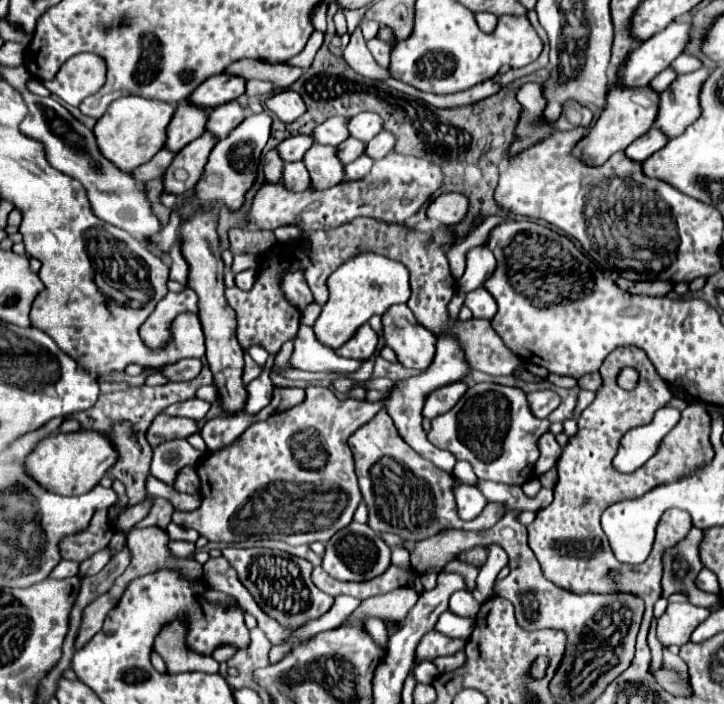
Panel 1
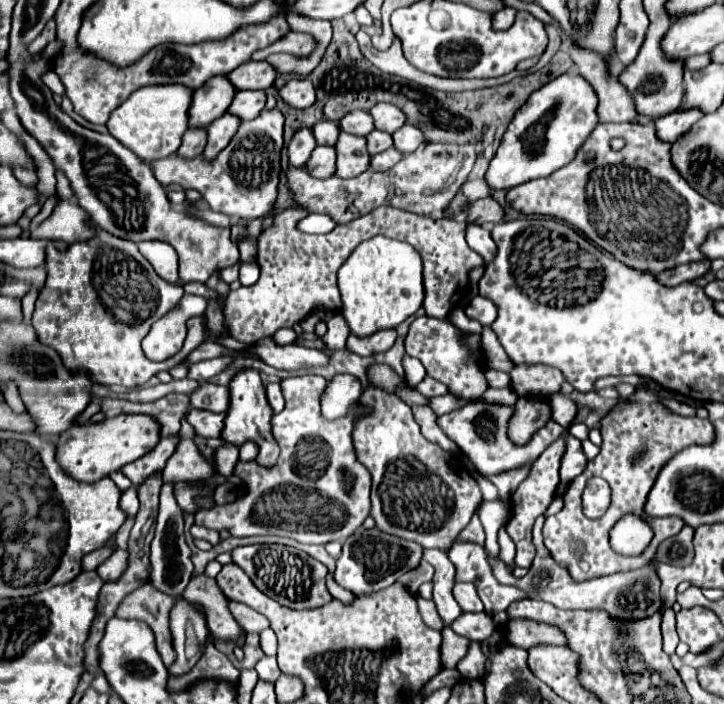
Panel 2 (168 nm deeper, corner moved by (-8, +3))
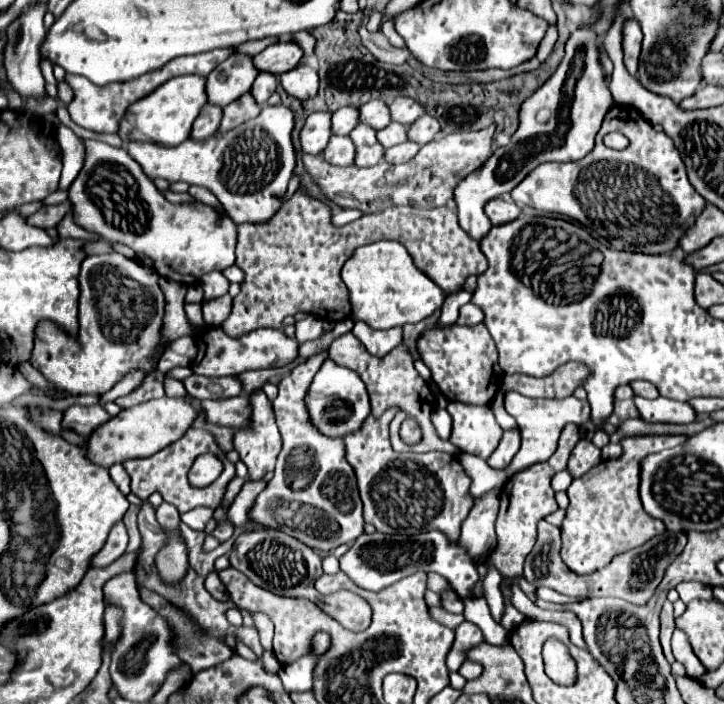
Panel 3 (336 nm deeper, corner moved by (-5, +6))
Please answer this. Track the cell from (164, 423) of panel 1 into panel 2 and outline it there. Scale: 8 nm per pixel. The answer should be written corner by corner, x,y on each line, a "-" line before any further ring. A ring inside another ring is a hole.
196,408
188,412
188,422
202,438
218,438
224,426
224,418
226,418
226,412
214,414
210,410
196,410

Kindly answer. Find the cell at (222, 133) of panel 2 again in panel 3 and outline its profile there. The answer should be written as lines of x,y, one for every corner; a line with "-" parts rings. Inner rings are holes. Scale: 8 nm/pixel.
241,95
237,101
233,101
231,105
223,107
223,119
221,119
221,125
217,129
217,133
227,133
231,129
235,129
237,125
249,121
251,117
259,115
261,107
251,99
251,95

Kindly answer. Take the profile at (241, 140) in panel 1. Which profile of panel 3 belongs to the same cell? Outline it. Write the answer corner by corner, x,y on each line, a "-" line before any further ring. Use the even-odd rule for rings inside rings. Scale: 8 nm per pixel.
263,105
255,119
249,119
229,133
213,135
207,141
187,139
177,147
131,141
127,145
127,153
137,159
149,179
161,177
169,183
185,181
189,185
209,189
235,223
265,223
281,207
281,195
293,175
295,151
291,145
291,129
291,109
283,105

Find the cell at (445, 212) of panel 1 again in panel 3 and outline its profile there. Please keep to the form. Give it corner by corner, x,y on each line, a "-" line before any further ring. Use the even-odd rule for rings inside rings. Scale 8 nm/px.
493,199
485,205
485,215
491,219
493,225
503,225
519,215
519,207
515,203
505,203
501,199

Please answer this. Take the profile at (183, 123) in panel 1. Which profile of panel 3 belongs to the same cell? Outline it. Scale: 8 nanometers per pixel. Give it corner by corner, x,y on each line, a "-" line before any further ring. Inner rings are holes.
237,51
217,65
209,75
207,75
207,103
209,105
219,105
225,107
239,99
241,95
249,93
255,77
259,73
255,71
251,57
249,55
239,55

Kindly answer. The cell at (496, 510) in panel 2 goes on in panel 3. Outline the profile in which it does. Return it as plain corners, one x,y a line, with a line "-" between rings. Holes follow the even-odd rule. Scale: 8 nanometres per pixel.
487,565
487,573
483,575
483,593
495,621
499,621
503,615
503,597
499,591
499,583
501,583
501,573
495,571
495,567

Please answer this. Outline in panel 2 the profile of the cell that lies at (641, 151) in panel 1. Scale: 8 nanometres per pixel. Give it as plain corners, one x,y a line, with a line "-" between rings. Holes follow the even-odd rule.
688,108
688,110
676,110
666,114
664,118
656,120
656,130
658,130
658,138
664,142
676,142
684,132
688,132
692,128
694,122
698,122
702,118
702,110
698,108

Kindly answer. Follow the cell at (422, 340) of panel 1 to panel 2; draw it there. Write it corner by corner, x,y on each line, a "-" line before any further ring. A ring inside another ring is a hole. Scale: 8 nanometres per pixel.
420,316
412,322
406,336
406,354
418,358
428,376
446,384
454,396
460,398
478,398
486,392
488,382
484,378
484,356
480,348
470,348
466,344
466,332
458,330
450,320
438,320
430,316

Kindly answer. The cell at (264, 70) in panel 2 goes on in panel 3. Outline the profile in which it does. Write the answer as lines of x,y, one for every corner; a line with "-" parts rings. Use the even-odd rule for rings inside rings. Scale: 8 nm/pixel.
279,41
259,55
253,57
253,65
257,71
267,71
271,75
281,75
285,71
291,71
299,65
299,59
303,57
303,51
293,41

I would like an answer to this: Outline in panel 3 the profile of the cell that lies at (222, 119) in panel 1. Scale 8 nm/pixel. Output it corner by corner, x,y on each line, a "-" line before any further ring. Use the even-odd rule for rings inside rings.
259,73
249,93
253,95
253,99
259,105
263,105
263,103
267,103
267,99
275,91
275,87
277,87
277,77
275,75
271,75
271,73

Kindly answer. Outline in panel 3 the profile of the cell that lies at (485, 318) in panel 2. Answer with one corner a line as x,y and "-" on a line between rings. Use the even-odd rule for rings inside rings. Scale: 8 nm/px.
467,303
467,305
463,305
461,309
459,309
459,319
457,319
457,323
459,325
477,325
477,323
481,323
483,321
483,311
479,311
479,307
477,305
473,305
473,303

